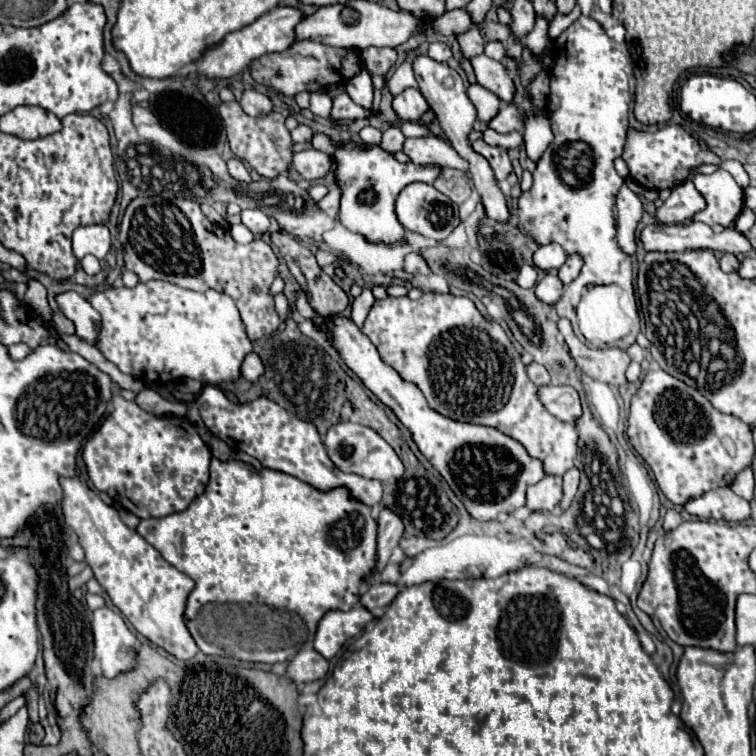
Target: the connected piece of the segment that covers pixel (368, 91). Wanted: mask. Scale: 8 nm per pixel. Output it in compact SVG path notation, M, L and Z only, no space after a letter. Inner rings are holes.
M362 68L360 76L352 76L352 80L348 80L346 92L356 104L360 104L364 108L370 108L372 106L372 80L370 80L370 74Z

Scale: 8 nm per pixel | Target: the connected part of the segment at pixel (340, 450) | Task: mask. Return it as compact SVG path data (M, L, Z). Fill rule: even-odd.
M340 422L332 426L324 438L324 444L328 448L328 454L332 462L342 470L342 472L354 472L364 478L376 478L380 482L396 482L404 474L404 466L392 446L376 434L372 428L354 424L354 422Z

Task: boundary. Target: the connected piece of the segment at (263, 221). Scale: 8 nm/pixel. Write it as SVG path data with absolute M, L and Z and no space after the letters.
M260 208L242 210L240 218L242 218L242 224L246 224L256 236L262 234L262 232L266 232L268 226L270 226L270 218L264 212L260 212Z

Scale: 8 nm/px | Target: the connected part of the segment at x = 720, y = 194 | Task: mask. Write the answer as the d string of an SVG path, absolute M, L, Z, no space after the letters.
M722 168L712 174L696 174L694 186L706 198L708 206L692 220L704 222L708 226L722 224L728 228L744 206L744 190L736 184L732 174Z

